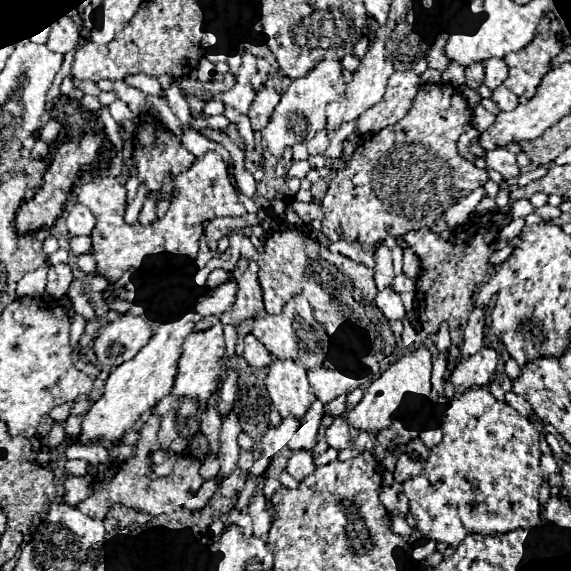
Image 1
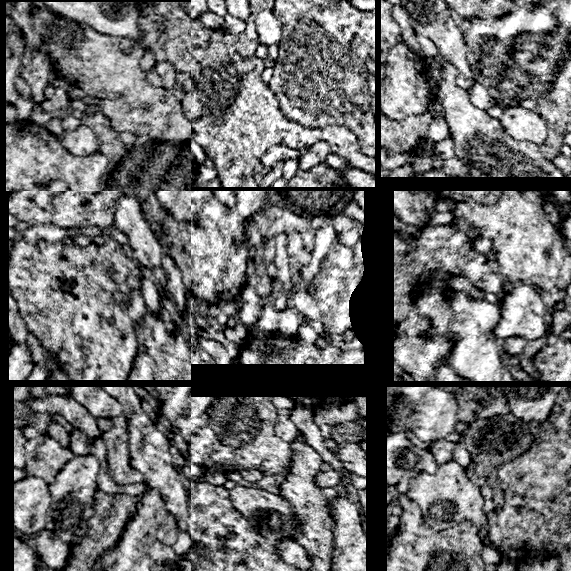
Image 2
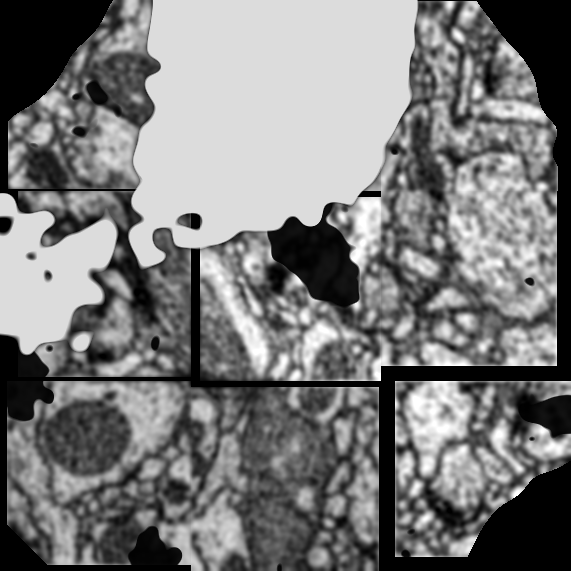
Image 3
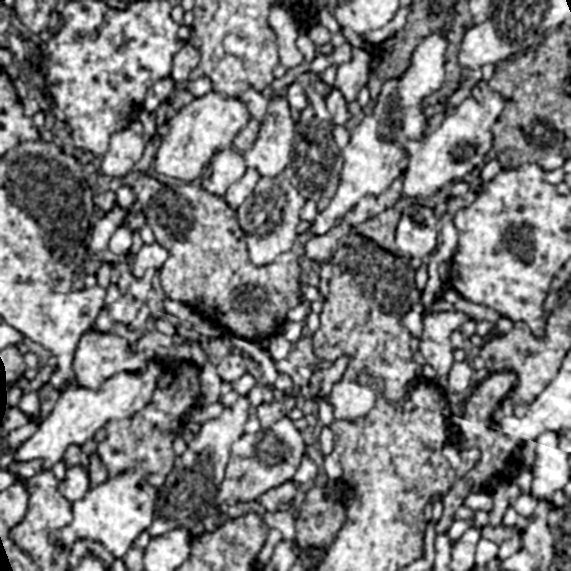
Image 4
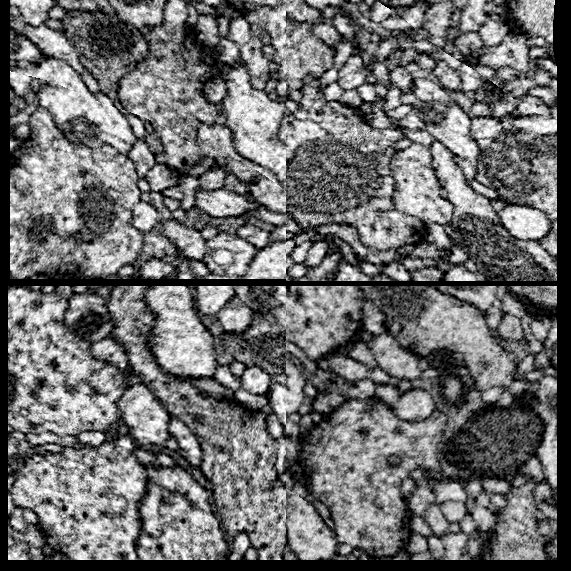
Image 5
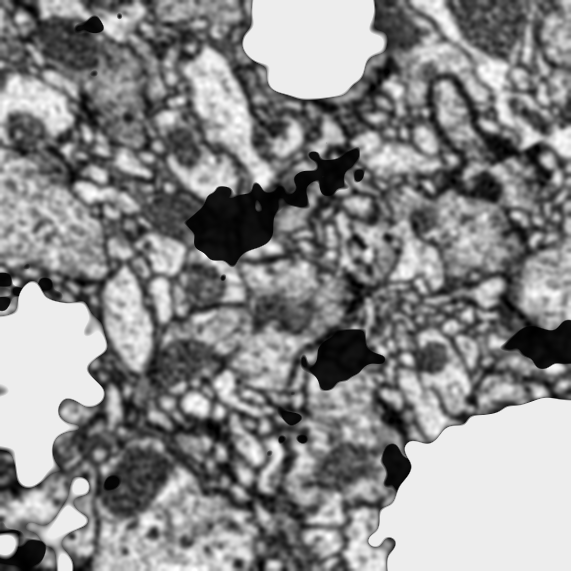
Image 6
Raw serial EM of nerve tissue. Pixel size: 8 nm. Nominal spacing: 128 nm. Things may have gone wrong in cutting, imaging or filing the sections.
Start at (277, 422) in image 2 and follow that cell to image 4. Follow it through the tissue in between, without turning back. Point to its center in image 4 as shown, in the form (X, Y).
(296, 96)

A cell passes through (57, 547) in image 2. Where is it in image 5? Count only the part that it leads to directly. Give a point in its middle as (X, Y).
(236, 318)

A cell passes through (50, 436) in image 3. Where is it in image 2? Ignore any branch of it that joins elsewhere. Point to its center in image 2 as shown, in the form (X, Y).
(527, 225)

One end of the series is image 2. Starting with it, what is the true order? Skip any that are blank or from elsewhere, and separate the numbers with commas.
2, 5, 1, 6, 4, 3

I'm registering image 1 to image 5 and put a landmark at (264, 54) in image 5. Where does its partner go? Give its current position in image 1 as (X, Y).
(63, 407)

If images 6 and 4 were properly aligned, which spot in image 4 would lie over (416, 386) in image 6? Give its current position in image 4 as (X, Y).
(231, 438)

